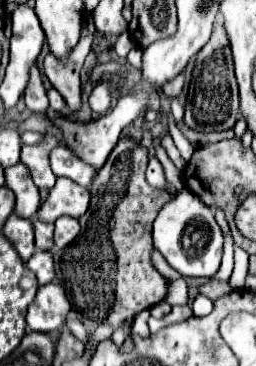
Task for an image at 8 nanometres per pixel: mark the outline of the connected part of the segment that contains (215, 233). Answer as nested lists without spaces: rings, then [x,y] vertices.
[[[188,187],[176,191],[176,195],[160,209],[154,221],[154,247],[164,259],[184,277],[214,277],[222,259],[222,231],[214,219],[214,209],[208,207]]]

